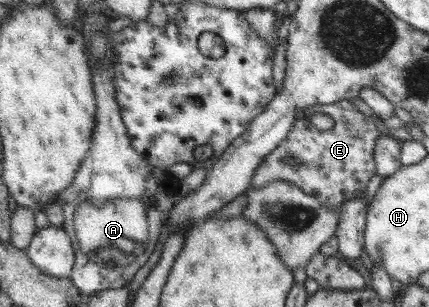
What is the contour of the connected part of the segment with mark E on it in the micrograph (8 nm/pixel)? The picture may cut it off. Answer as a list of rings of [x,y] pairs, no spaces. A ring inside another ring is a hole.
[[[350,99],[333,104],[313,104],[303,111],[304,117],[294,119],[285,138],[263,157],[263,162],[259,162],[251,175],[250,186],[259,188],[275,180],[285,181],[315,197],[328,209],[339,207],[358,192],[364,192],[367,181],[376,174],[373,147],[382,133],[377,131],[373,117],[359,112]],[[314,112],[326,113],[333,119],[333,126],[326,131],[313,127],[309,117]]]

